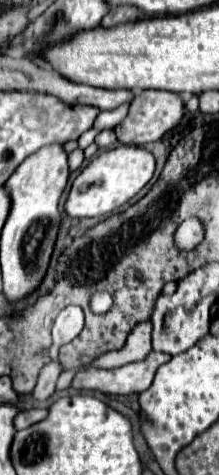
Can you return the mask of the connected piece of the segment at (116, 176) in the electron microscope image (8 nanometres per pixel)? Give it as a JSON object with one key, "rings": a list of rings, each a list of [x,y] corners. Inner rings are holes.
{"rings":[[[118,145],[96,155],[74,179],[68,199],[64,203],[64,213],[68,217],[104,217],[118,211],[128,203],[154,175],[154,155],[144,147]]]}

